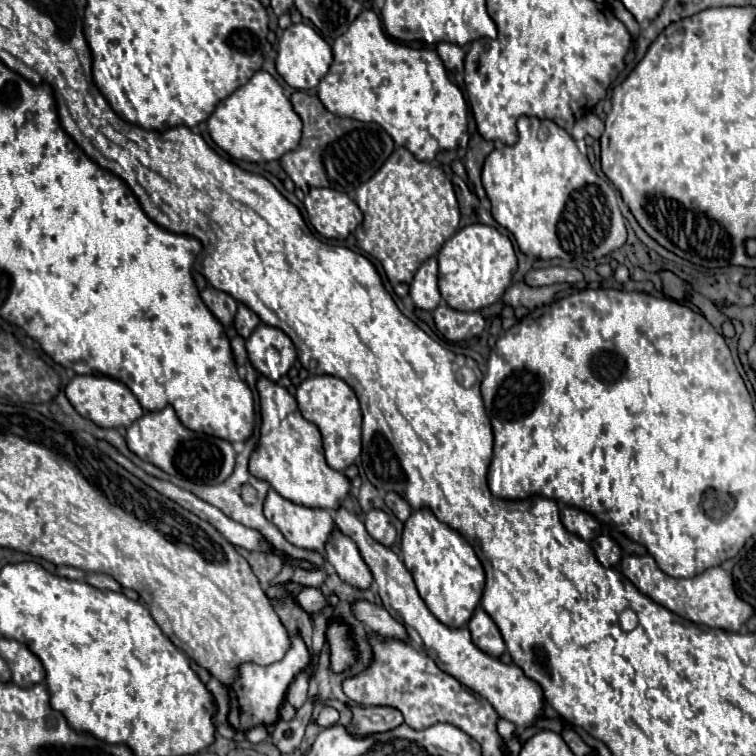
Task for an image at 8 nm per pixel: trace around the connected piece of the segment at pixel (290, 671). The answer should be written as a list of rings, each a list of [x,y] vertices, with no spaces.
[[[292,637],[292,647],[290,651],[286,653],[286,657],[278,663],[272,663],[272,665],[256,665],[256,663],[244,663],[240,667],[240,679],[230,687],[230,715],[228,715],[228,721],[230,725],[236,729],[236,731],[246,731],[250,727],[256,727],[256,725],[270,725],[278,719],[278,707],[282,705],[284,701],[284,695],[286,695],[286,689],[290,685],[290,681],[294,679],[296,673],[300,673],[306,665],[310,663],[310,653],[306,649],[306,645],[302,643],[300,637]]]

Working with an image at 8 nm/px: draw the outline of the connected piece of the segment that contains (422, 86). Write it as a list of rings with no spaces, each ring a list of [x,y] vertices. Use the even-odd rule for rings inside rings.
[[[362,11],[350,25],[350,29],[334,41],[332,53],[334,61],[330,65],[330,71],[318,85],[318,99],[328,111],[356,121],[378,123],[398,147],[408,149],[416,159],[422,161],[432,161],[438,151],[467,148],[468,106],[462,91],[454,83],[450,83],[446,69],[434,49],[412,49],[390,39],[384,33],[378,15],[374,11]]]

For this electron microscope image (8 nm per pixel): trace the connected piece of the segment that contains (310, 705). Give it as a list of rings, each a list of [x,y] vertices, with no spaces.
[[[310,697],[296,713],[296,717],[292,721],[278,721],[276,731],[272,735],[272,743],[280,749],[280,753],[292,753],[302,737],[304,737],[304,729],[308,725],[308,719],[312,717],[312,709],[314,709],[314,697]]]

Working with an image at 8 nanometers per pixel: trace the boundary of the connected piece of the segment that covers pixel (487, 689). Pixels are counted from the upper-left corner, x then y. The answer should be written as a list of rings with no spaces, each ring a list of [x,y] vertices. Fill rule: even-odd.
[[[340,505],[334,511],[334,523],[338,525],[338,529],[344,535],[348,535],[358,545],[358,551],[360,551],[362,559],[366,561],[366,565],[370,567],[370,571],[374,575],[374,581],[378,585],[378,593],[382,597],[384,609],[396,621],[400,621],[406,627],[406,631],[408,631],[408,635],[410,635],[410,639],[412,639],[412,643],[416,647],[426,651],[426,655],[432,657],[434,663],[442,671],[450,673],[462,685],[466,685],[468,689],[472,689],[472,691],[480,693],[482,697],[486,697],[490,701],[490,705],[498,711],[498,715],[508,719],[508,721],[512,721],[514,725],[528,727],[532,721],[536,721],[540,717],[544,695],[542,695],[542,689],[540,689],[538,683],[534,683],[528,677],[524,677],[522,669],[518,669],[516,665],[506,665],[500,659],[494,659],[494,657],[486,655],[484,651],[480,651],[476,645],[472,645],[468,627],[450,629],[444,623],[440,623],[430,613],[430,609],[426,607],[424,599],[418,595],[414,579],[408,573],[408,569],[404,567],[404,563],[398,559],[398,555],[392,549],[380,545],[378,541],[374,541],[368,535],[368,531],[364,529],[364,523],[358,519],[358,515],[354,511],[350,511],[344,505]]]

